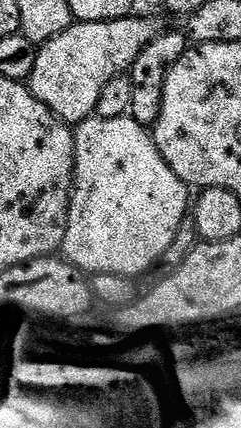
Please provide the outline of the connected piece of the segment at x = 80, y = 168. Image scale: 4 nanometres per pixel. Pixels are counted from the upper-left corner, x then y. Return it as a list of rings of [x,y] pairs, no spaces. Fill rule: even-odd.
[[[124,113],[111,116],[104,116],[102,114],[94,114],[92,117],[84,119],[82,123],[76,124],[73,131],[73,191],[69,195],[69,210],[73,212],[73,231],[65,231],[65,240],[61,243],[60,247],[69,247],[69,255],[73,255],[73,259],[81,259],[81,263],[93,263],[93,267],[117,267],[117,271],[137,271],[141,276],[145,273],[141,270],[141,267],[147,268],[145,263],[148,263],[151,268],[154,265],[159,264],[161,258],[169,251],[169,246],[177,239],[177,230],[181,227],[181,222],[186,222],[187,212],[191,207],[191,194],[190,188],[182,181],[178,176],[173,179],[175,173],[169,175],[171,165],[167,160],[164,163],[161,161],[164,159],[157,159],[159,149],[153,151],[155,141],[152,134],[137,119],[132,119],[132,114]],[[89,139],[97,139],[97,159],[89,159],[89,151],[93,151],[93,143],[89,143]]]

